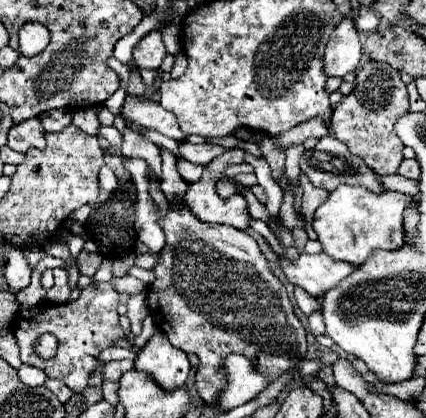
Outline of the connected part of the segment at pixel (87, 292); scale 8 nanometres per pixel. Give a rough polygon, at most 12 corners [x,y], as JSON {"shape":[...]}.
{"shape":[[90,283],[76,301],[20,309],[52,323],[56,355],[24,347],[22,363],[74,393],[102,349],[122,337],[118,293]]}

